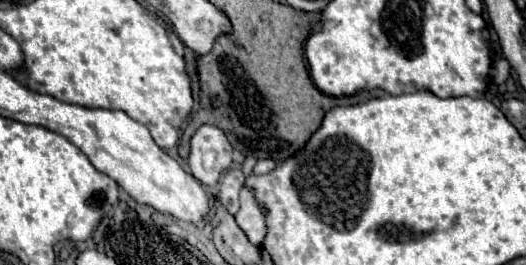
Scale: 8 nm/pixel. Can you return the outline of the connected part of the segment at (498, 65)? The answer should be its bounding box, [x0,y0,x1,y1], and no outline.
[491,58,509,84]

